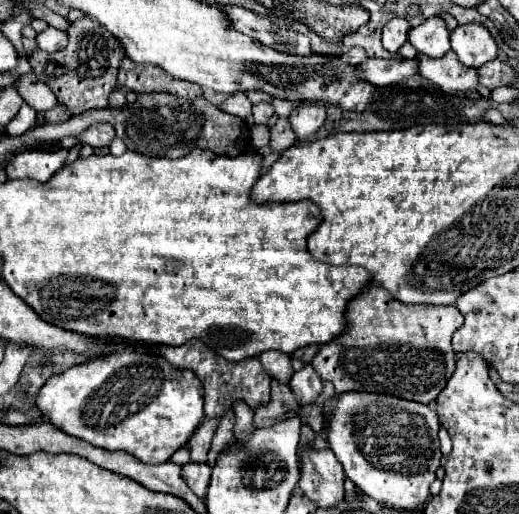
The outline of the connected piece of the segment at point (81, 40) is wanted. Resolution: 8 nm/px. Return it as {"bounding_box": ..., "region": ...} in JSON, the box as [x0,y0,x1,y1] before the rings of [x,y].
{"bounding_box":[29,17,125,115],"region":[[[81,17],[73,21],[67,29],[67,35],[69,43],[63,51],[47,53],[35,49],[29,53],[33,71],[39,75],[43,83],[47,83],[55,91],[55,97],[73,115],[79,115],[87,109],[105,109],[109,105],[109,93],[117,85],[121,61],[125,59],[121,43],[117,43],[117,37],[113,37],[105,27],[101,27],[101,23],[97,23],[91,17]]]}

